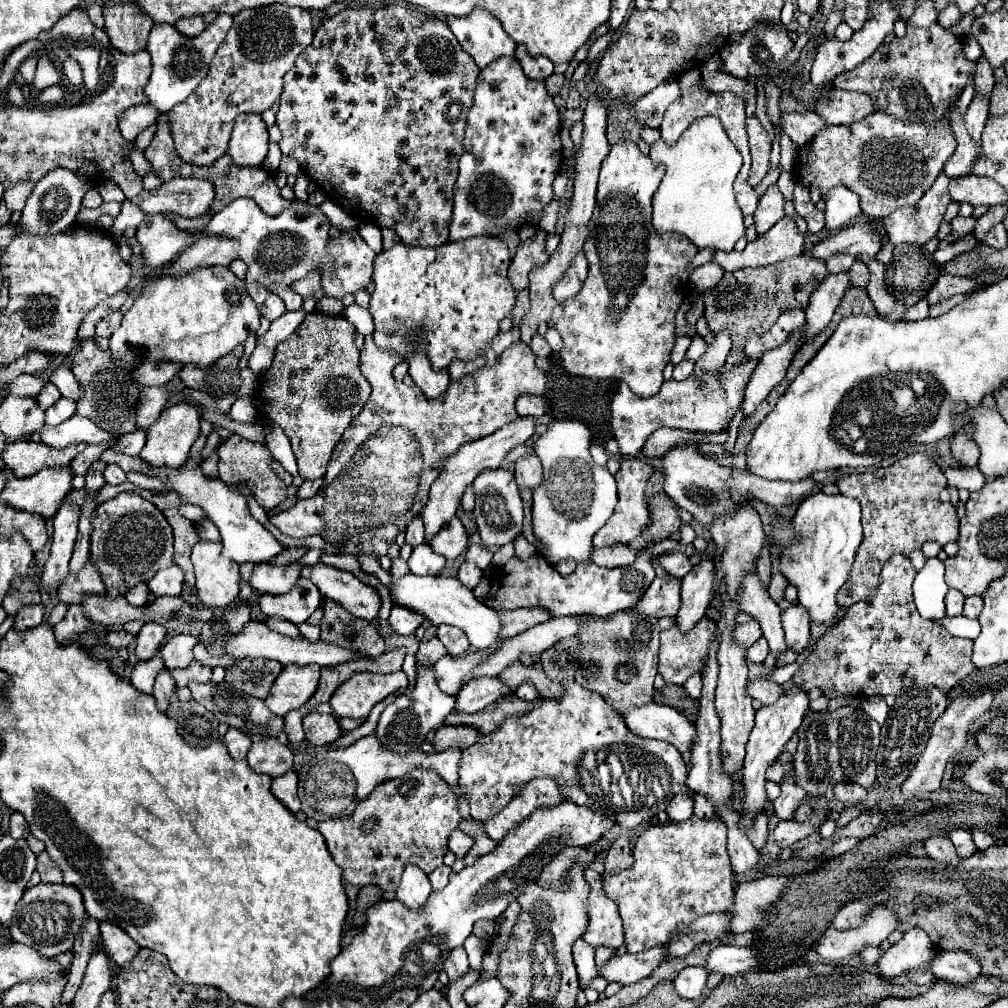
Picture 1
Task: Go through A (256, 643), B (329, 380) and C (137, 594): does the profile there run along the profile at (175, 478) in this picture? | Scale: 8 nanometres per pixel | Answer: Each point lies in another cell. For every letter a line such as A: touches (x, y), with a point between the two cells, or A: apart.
A: apart
B: apart
C: apart

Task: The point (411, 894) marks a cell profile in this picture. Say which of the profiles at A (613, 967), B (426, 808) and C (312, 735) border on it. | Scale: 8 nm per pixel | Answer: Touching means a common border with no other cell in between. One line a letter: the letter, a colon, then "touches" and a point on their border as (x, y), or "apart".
A: apart
B: touches (403, 870)
C: apart

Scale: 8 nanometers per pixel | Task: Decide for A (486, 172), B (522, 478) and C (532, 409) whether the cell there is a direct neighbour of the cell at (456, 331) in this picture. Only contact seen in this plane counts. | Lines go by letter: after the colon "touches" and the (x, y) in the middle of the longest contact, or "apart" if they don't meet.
A: touches (475, 235)
B: apart
C: apart

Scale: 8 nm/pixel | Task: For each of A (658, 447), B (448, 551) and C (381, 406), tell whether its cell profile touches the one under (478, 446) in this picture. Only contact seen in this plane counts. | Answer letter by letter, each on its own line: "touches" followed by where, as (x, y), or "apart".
A: apart
B: touches (441, 527)
C: touches (462, 445)

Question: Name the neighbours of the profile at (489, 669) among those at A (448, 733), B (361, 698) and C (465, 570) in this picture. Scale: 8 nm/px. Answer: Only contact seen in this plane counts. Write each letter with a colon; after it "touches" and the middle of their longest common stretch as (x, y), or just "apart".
A: apart
B: apart
C: apart

